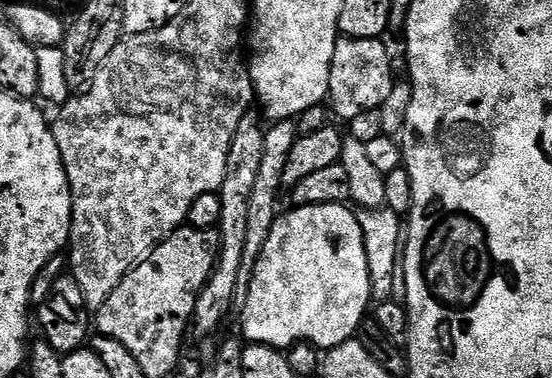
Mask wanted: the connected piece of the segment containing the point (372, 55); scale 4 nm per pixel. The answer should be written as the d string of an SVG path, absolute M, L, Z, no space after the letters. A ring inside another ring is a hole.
M345 35L337 39L328 87L328 100L333 117L341 116L344 122L350 122L358 118L358 114L377 111L382 102L386 102L394 83L394 75L392 76L392 56L384 43L383 39L350 38Z

